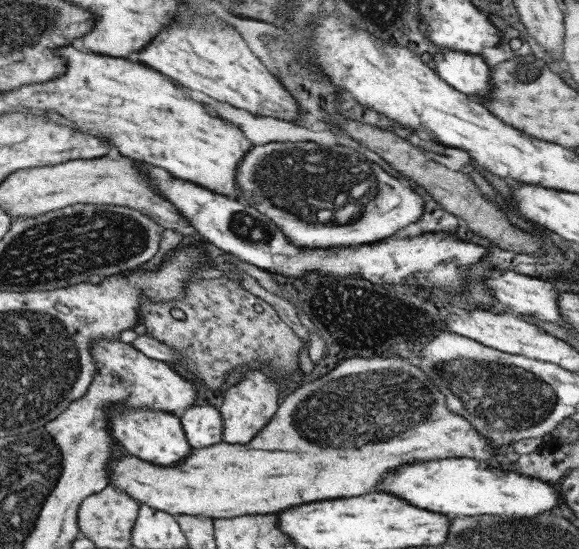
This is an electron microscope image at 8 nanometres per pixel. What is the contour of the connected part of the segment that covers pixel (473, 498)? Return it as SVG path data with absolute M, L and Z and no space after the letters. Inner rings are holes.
M448 458L410 462L384 474L378 492L390 493L426 511L446 515L448 519L485 515L538 515L559 504L560 493L542 481L522 473L500 471L470 458Z

